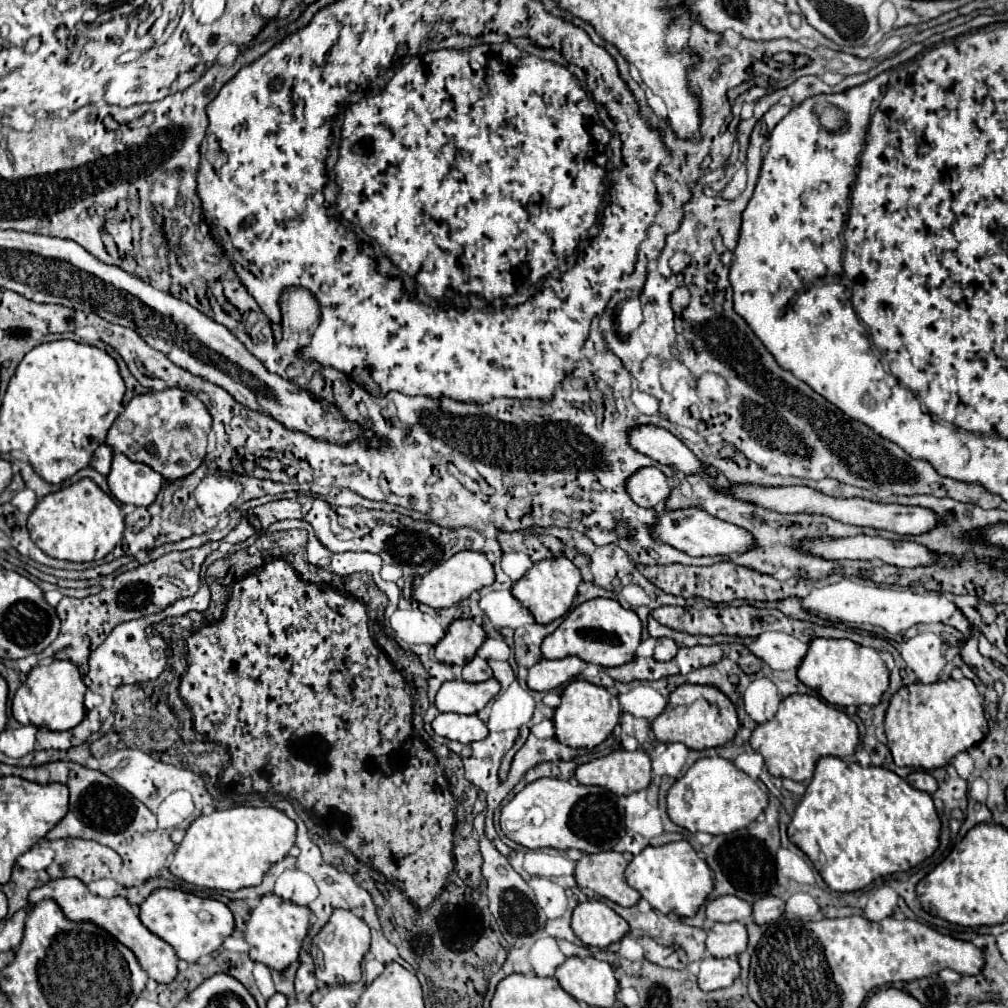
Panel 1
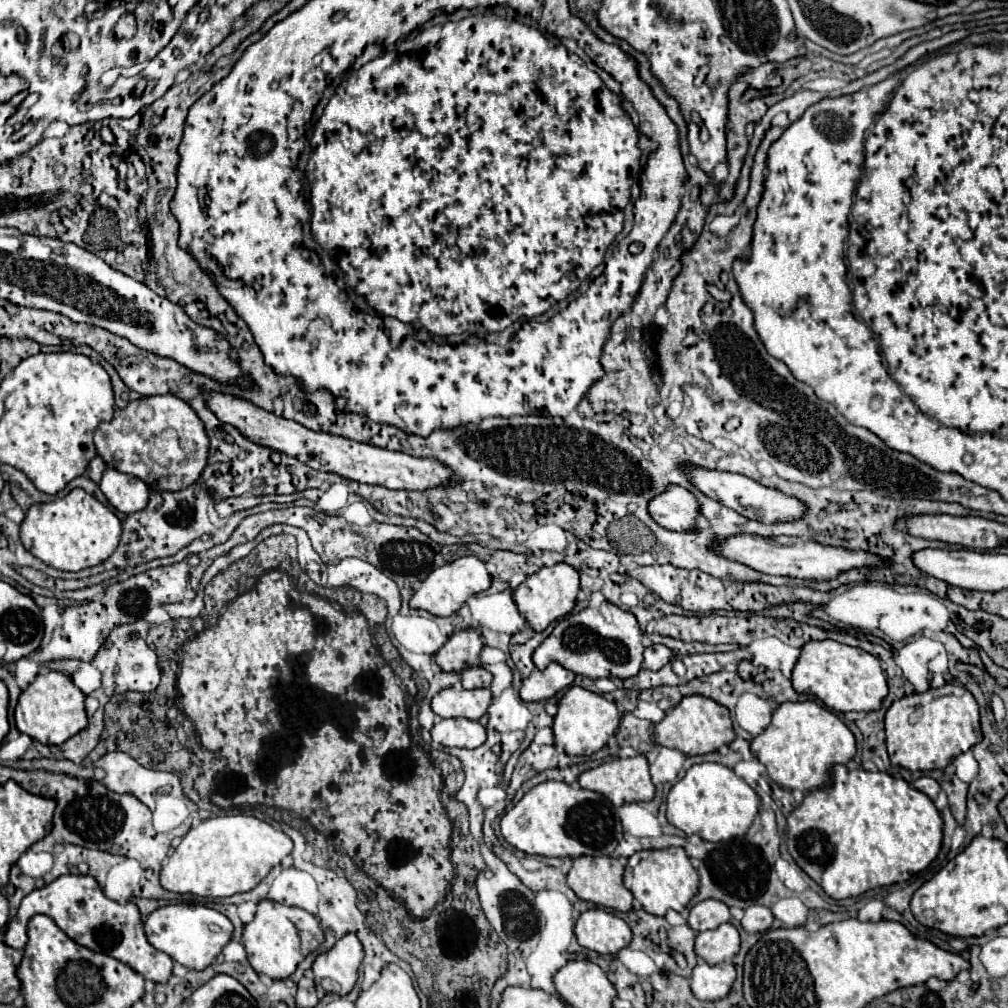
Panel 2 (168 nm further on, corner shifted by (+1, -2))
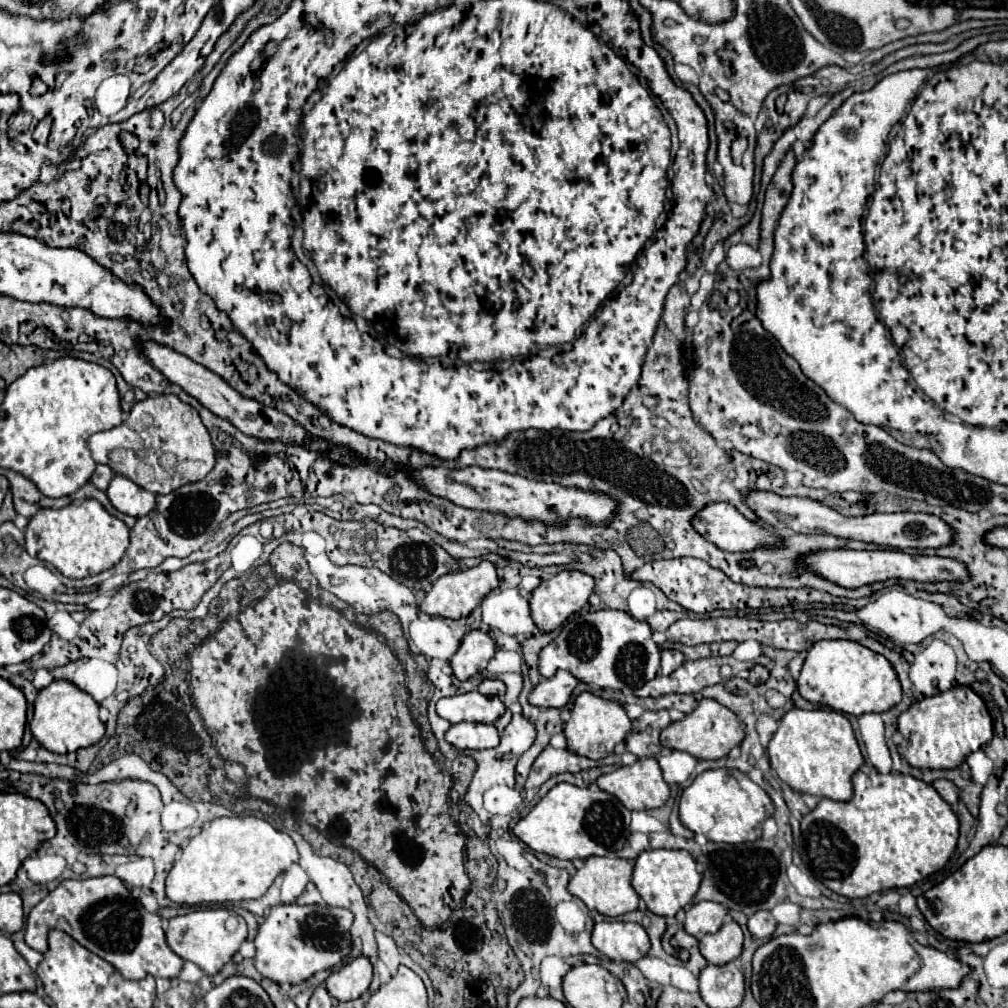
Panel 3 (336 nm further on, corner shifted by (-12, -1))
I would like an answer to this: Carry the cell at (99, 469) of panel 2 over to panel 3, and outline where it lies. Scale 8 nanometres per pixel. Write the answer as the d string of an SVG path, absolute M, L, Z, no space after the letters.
M97 464L93 476L91 476L91 484L95 484L99 490L107 490L111 478L115 476L115 472L111 470L111 466L107 464Z

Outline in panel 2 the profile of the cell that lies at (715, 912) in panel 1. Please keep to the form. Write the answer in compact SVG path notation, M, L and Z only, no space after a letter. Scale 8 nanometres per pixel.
M706 899L696 903L690 909L688 915L688 927L692 927L696 933L700 931L708 931L708 929L716 929L722 923L728 923L732 919L728 905L724 905L722 901L716 899Z

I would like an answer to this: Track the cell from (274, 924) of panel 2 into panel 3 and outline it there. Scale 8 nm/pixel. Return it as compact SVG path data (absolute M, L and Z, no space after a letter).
M279 904L271 908L265 922L259 926L259 932L255 936L255 968L267 976L269 980L275 980L277 984L299 984L307 978L311 978L315 972L331 968L339 964L351 950L351 936L349 928L353 922L353 914L345 908L331 908L331 906L299 906L299 904Z

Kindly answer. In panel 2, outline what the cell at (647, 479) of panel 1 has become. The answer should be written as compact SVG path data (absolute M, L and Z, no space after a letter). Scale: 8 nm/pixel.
M670 485L650 501L652 519L670 531L694 531L698 527L700 503L684 487Z

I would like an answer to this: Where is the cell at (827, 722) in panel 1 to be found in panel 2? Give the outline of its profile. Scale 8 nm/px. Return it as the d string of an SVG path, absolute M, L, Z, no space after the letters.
M802 701L802 703L782 703L774 713L770 725L752 741L754 757L768 769L768 775L774 783L788 789L800 789L802 793L810 793L814 789L822 789L832 781L832 767L842 763L846 765L856 753L856 741L852 731L826 707L818 705L816 701Z

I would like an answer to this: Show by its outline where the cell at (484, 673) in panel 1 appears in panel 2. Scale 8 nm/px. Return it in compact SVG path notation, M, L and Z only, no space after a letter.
M472 667L462 673L462 687L464 689L478 689L478 687L490 687L492 673L488 673L482 667Z

